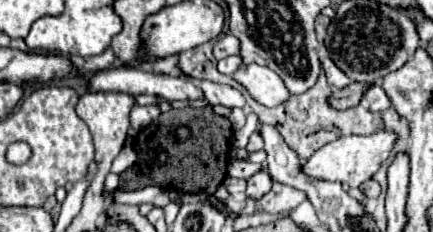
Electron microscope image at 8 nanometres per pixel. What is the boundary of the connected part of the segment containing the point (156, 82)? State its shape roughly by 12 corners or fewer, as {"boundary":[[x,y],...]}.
{"boundary":[[108,68],[90,92],[158,94],[168,102],[204,98],[190,78]]}

